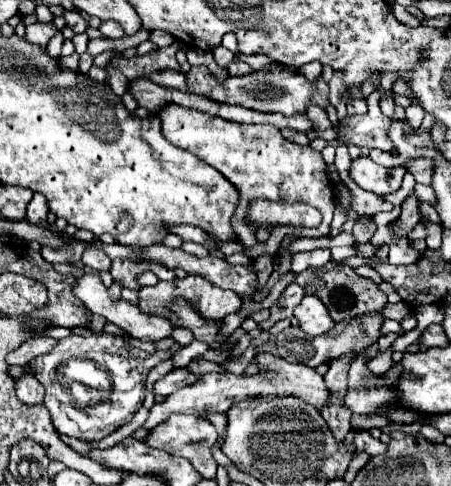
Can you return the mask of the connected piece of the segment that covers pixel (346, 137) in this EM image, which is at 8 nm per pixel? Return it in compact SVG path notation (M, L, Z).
M397 71L381 75L379 89L369 95L369 111L365 115L347 117L345 127L339 125L339 139L341 141L345 141L345 143L353 141L353 145L357 145L357 147L369 147L369 149L375 147L375 149L381 149L387 153L391 153L395 149L395 145L391 145L391 141L387 137L387 125L391 119L381 113L379 99L383 97L383 93L387 89L393 87L397 77L399 77Z

